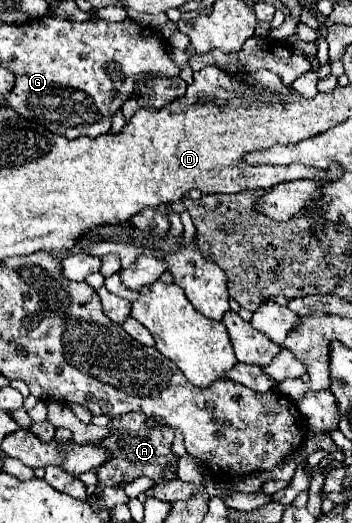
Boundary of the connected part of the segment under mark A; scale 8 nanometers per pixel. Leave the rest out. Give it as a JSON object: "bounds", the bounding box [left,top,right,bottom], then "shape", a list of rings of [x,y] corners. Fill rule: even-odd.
{"bounds":[94,412,227,502],"shape":[[[128,412],[124,416],[118,416],[118,418],[110,420],[110,424],[108,424],[110,436],[106,436],[104,440],[98,442],[100,448],[104,448],[104,450],[110,452],[110,458],[100,468],[94,470],[100,484],[118,488],[122,482],[132,482],[132,480],[136,480],[140,476],[146,476],[146,478],[150,478],[154,482],[154,498],[158,498],[158,500],[166,500],[166,502],[190,500],[192,496],[196,496],[196,492],[204,492],[210,498],[216,496],[220,499],[225,499],[227,497],[226,491],[220,489],[220,486],[217,486],[216,482],[214,484],[213,480],[208,478],[208,476],[205,476],[205,482],[202,486],[190,484],[190,482],[182,482],[178,478],[164,480],[166,470],[172,468],[176,472],[178,460],[180,460],[172,452],[174,430],[166,428],[166,426],[154,426],[154,428],[150,428],[146,424],[146,420],[148,418],[144,416],[144,412]]]}

